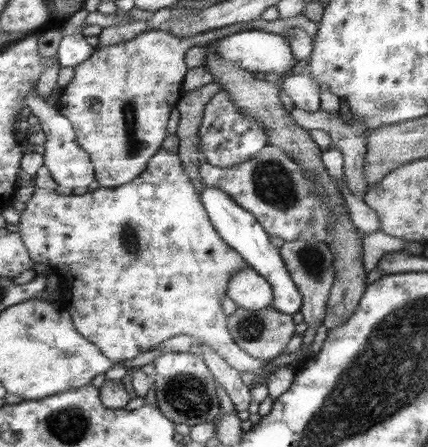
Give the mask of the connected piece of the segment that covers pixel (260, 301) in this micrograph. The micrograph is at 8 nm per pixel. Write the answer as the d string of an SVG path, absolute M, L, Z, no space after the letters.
M252 268L233 276L227 294L240 308L254 312L270 307L275 300L273 286Z

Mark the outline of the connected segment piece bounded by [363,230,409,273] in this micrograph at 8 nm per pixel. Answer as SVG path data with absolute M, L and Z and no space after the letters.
M381 230L368 234L363 240L366 272L369 273L376 269L380 260L387 253L405 250L407 243L409 241L402 240L402 238L394 238L394 236L384 234Z

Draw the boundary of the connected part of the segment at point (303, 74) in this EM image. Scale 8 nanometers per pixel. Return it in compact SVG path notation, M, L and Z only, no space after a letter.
M303 69L283 79L285 91L295 108L316 112L320 109L320 85Z

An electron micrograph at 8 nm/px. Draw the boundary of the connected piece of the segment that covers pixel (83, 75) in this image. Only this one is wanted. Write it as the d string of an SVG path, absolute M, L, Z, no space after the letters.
M298 14L294 18L287 20L250 20L250 22L237 22L230 26L214 28L214 30L204 31L192 35L191 37L177 37L170 34L164 28L150 29L144 31L131 40L122 41L115 45L105 46L95 50L95 53L79 64L76 69L76 76L70 86L62 91L59 99L59 107L63 114L70 118L77 130L78 140L82 147L89 152L97 170L97 180L101 187L118 188L141 177L149 164L150 158L158 153L158 148L166 140L166 128L168 128L168 118L170 112L176 108L178 98L182 94L182 82L184 74L188 72L188 66L184 64L186 51L192 46L205 46L215 42L238 30L260 29L271 34L285 34L293 27L302 27L314 40L316 36L317 24L303 14Z

